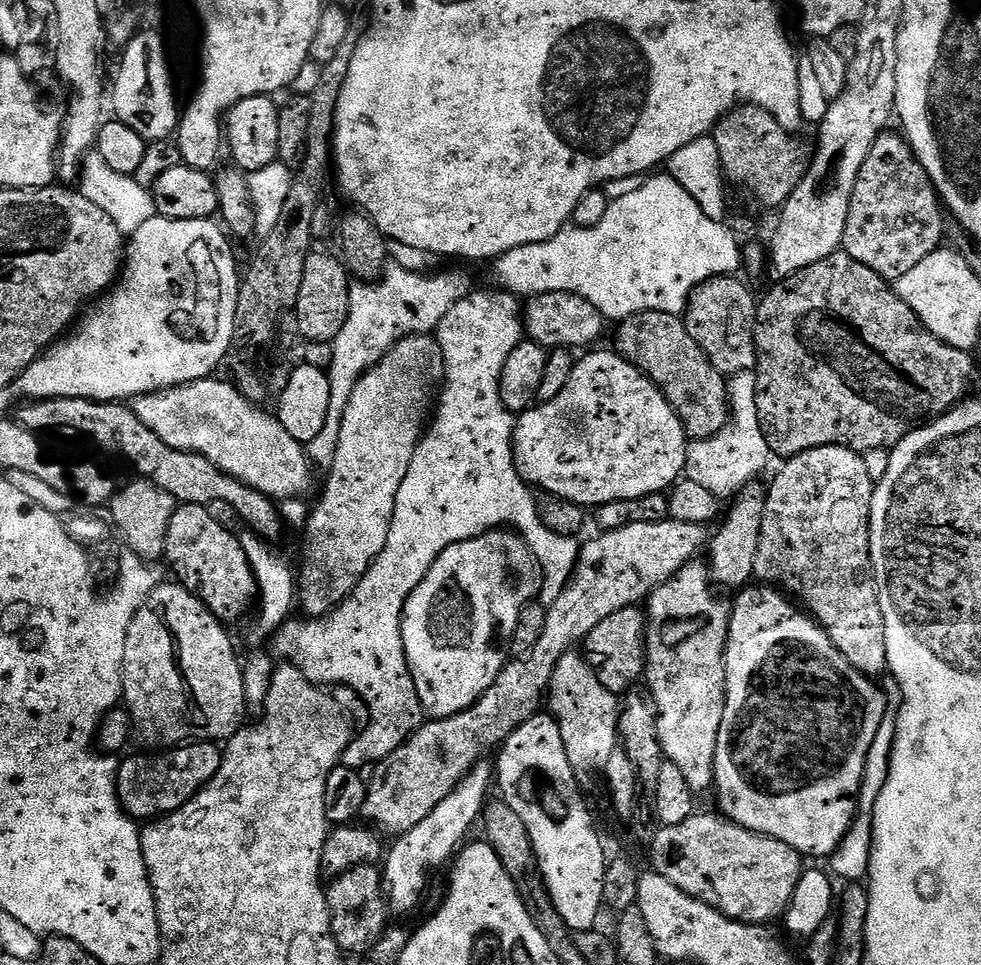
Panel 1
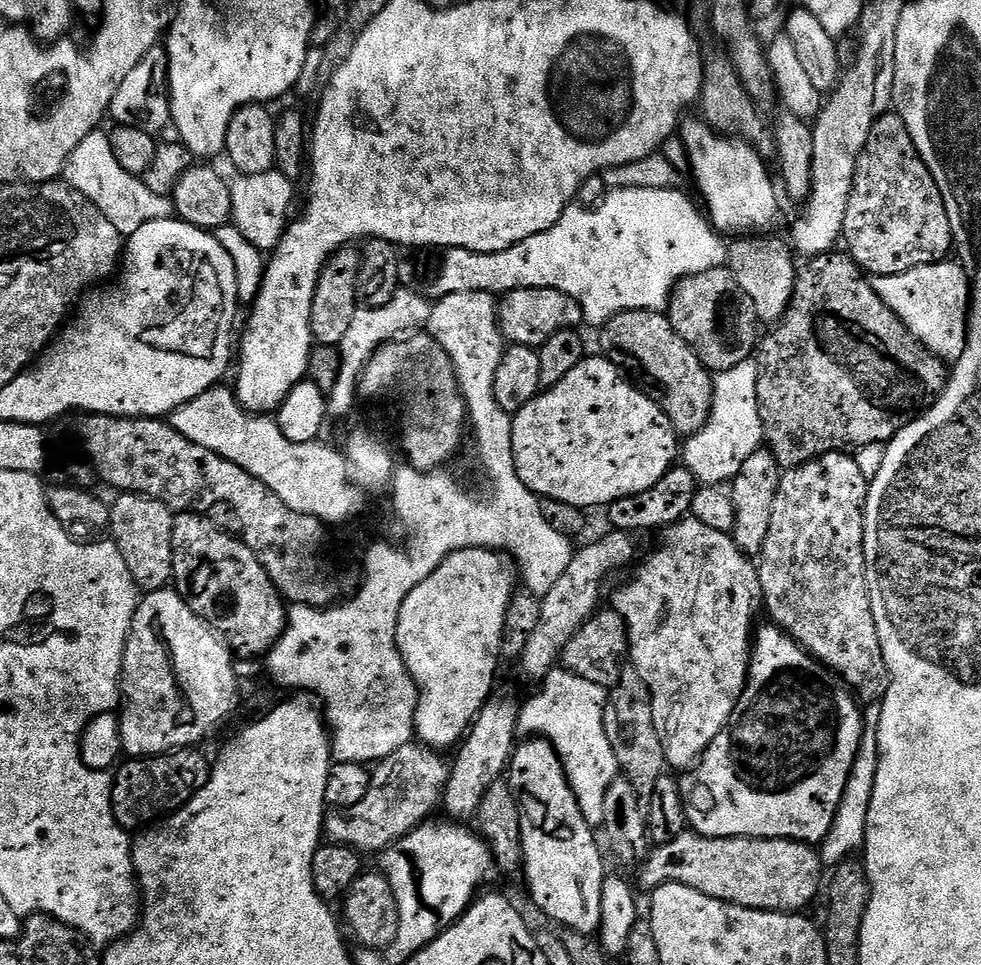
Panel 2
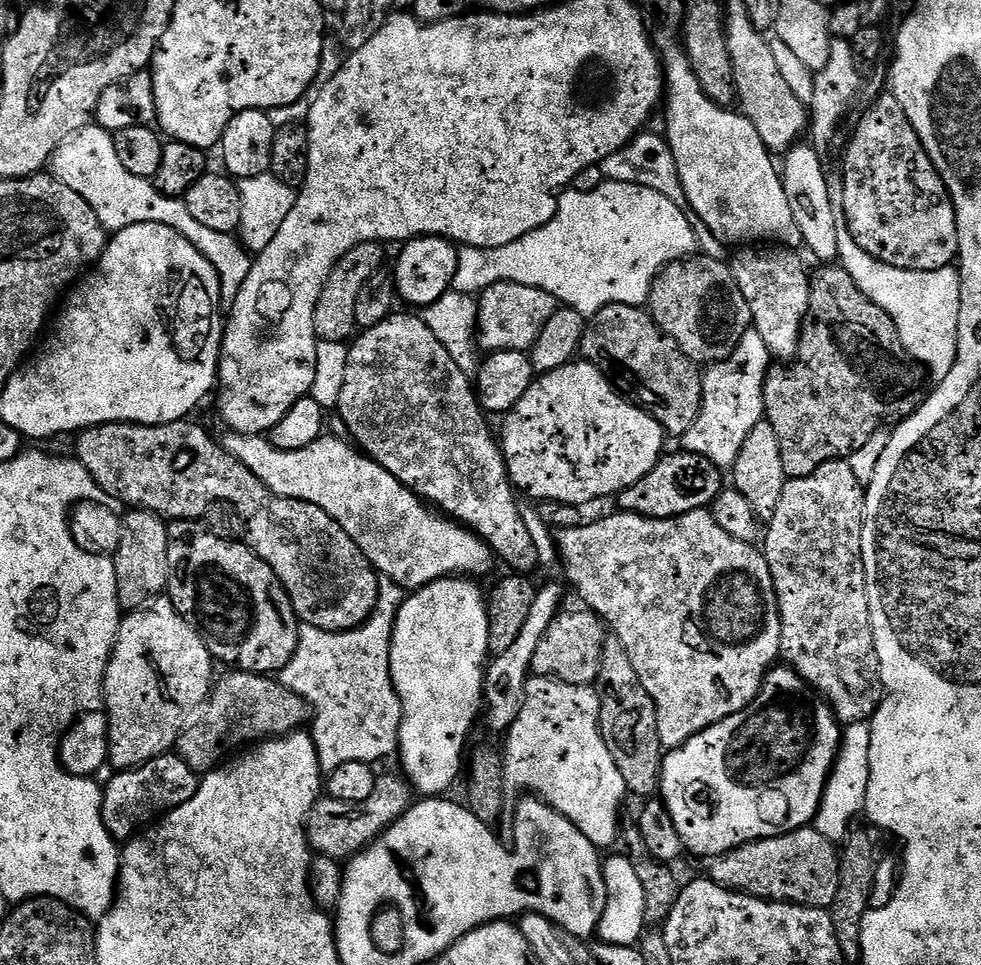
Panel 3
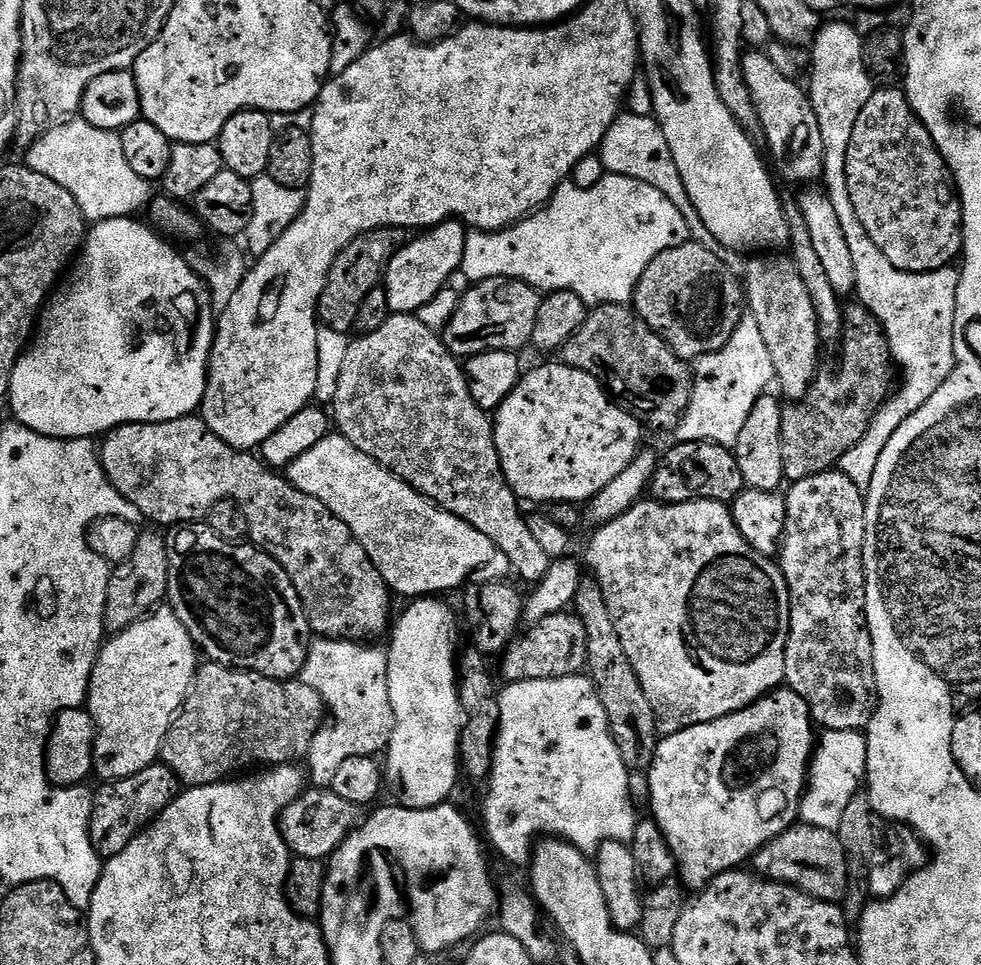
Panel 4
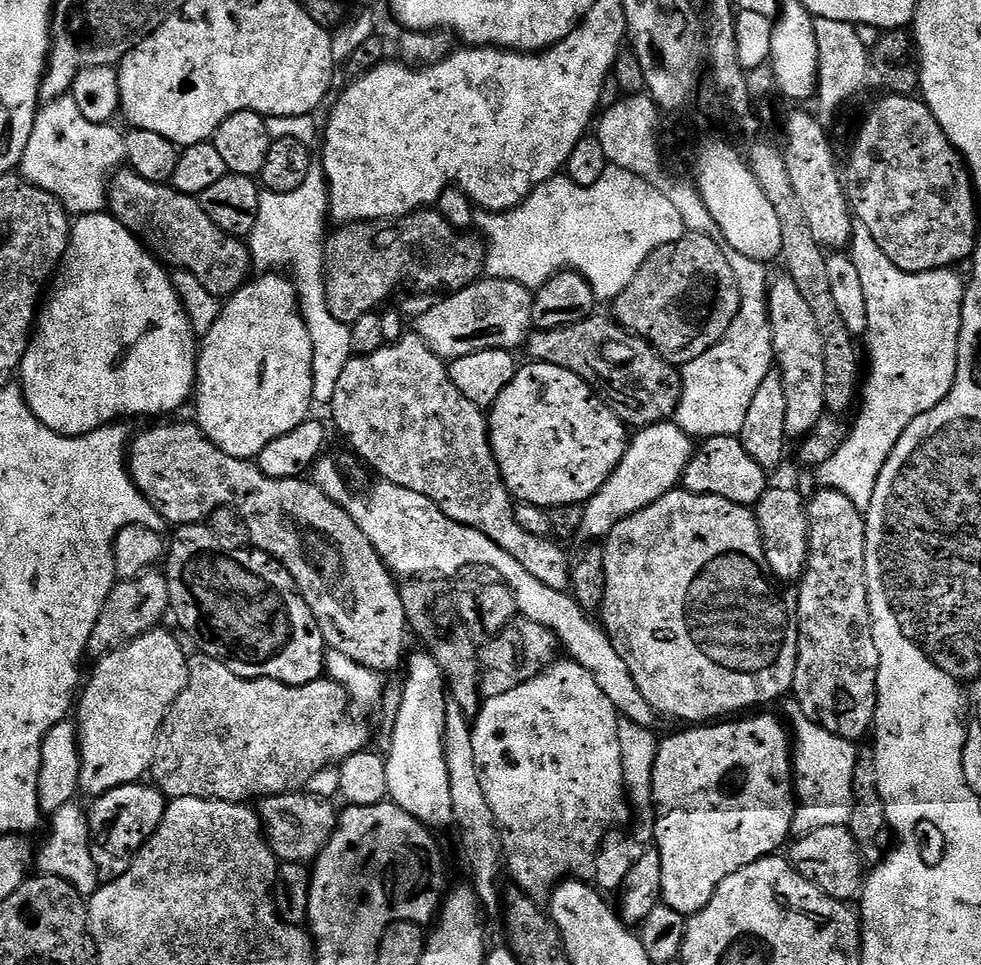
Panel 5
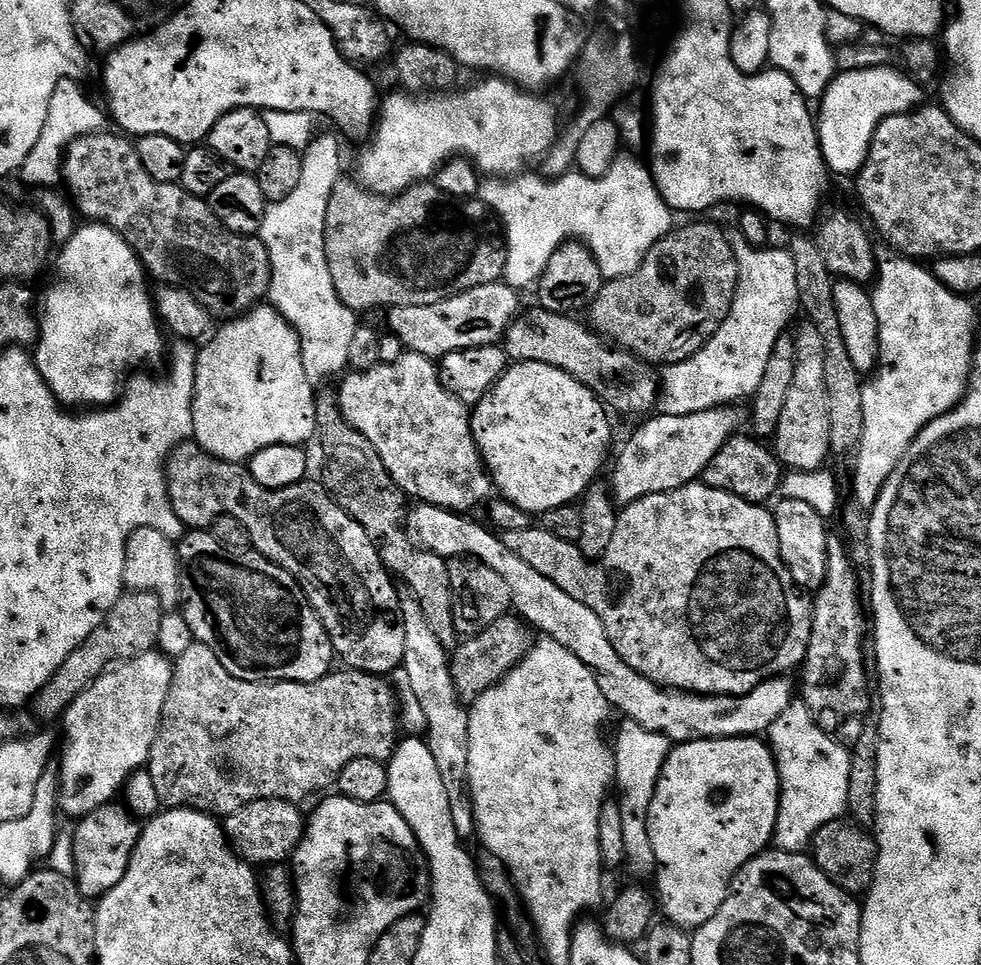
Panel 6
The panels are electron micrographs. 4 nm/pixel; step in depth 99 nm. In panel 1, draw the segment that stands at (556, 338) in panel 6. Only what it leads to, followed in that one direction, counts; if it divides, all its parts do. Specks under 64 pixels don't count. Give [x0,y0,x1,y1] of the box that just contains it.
[615,312,728,441]

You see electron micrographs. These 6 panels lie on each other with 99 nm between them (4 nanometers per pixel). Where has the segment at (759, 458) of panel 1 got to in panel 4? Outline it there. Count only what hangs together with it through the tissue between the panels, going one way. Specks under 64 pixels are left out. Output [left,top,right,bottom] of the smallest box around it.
[675,314,774,449]

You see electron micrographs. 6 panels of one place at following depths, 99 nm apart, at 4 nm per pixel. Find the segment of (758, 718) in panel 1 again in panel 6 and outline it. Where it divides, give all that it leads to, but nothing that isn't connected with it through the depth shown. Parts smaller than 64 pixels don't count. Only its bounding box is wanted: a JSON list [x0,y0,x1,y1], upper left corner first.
[648,736,780,930]

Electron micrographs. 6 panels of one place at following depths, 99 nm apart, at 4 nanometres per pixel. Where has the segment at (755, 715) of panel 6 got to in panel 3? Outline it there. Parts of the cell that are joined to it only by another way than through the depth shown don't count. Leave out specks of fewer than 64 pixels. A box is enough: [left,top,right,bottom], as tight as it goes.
[222,431,494,590]

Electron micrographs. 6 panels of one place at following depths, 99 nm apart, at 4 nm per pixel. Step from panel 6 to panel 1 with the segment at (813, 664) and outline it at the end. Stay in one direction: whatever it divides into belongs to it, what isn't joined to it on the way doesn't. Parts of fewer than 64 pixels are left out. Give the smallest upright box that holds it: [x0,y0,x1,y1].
[754,446,888,678]

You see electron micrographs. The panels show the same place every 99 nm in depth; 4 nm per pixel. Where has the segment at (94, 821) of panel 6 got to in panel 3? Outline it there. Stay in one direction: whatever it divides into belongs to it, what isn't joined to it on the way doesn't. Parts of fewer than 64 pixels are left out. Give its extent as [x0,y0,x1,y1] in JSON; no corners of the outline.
[102,754,201,842]

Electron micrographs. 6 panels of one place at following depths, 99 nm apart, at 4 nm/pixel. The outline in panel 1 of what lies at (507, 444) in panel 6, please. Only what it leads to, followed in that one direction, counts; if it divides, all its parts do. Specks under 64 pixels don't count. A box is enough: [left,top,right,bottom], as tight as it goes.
[512,350,690,506]

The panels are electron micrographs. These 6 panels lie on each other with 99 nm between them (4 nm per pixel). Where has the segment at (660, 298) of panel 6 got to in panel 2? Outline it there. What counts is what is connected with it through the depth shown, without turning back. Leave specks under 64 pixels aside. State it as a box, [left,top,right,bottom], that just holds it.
[666,266,757,374]

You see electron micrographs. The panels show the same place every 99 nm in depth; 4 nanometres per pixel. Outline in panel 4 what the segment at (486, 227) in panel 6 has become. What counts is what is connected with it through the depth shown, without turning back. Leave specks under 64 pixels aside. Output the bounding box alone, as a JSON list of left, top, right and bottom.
[318,228,406,333]

